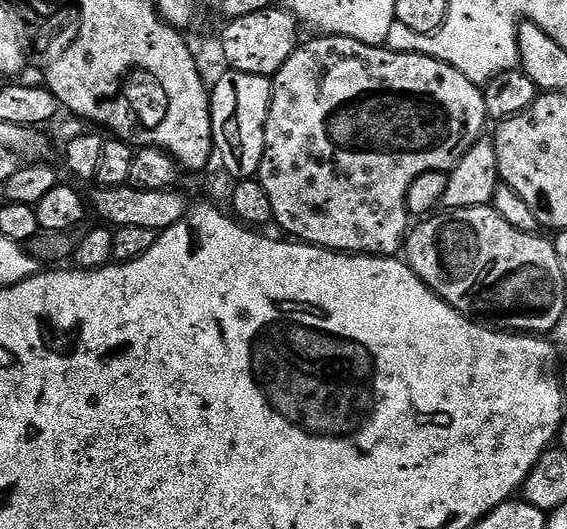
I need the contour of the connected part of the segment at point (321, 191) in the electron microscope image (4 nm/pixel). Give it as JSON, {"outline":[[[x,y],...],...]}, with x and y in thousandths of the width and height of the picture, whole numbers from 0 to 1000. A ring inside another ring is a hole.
{"outline":[[[559,66],[554,78],[526,83],[524,95],[513,104],[513,112],[506,112],[506,119],[499,119],[494,134],[478,149],[481,155],[481,178],[478,180],[478,202],[471,217],[471,240],[467,242],[467,284],[464,285],[464,301],[460,314],[453,325],[451,340],[459,342],[464,361],[471,361],[471,376],[478,376],[478,399],[487,431],[496,431],[497,442],[508,444],[511,450],[522,452],[526,457],[540,463],[561,463],[564,471],[586,471],[591,478],[614,478],[617,482],[649,482],[653,486],[690,486],[698,488],[709,476],[716,446],[725,431],[725,412],[718,399],[718,353],[725,353],[725,346],[732,346],[732,338],[739,338],[739,331],[746,331],[753,323],[774,323],[776,327],[797,323],[817,301],[817,293],[836,274],[838,268],[850,265],[855,244],[855,229],[859,231],[859,216],[855,210],[855,180],[850,163],[831,157],[831,149],[824,149],[824,142],[817,142],[810,134],[802,134],[802,127],[795,127],[788,119],[771,115],[765,108],[748,108],[737,100],[698,100],[683,89],[649,87],[647,81],[630,79],[623,72]]]}

